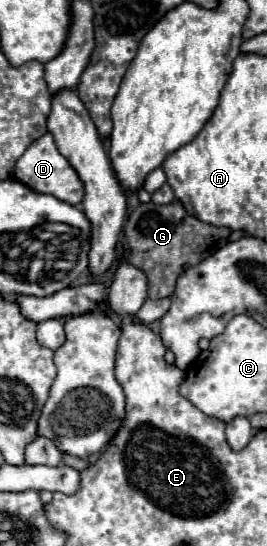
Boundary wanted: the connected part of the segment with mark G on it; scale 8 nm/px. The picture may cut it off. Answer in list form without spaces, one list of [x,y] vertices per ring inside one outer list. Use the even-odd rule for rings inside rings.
[[[176,200],[176,202],[166,204],[166,206],[158,206],[158,204],[152,204],[152,202],[140,204],[128,216],[124,234],[126,234],[126,260],[146,274],[146,280],[148,280],[148,298],[156,300],[156,298],[168,298],[168,296],[172,296],[176,278],[184,270],[188,270],[190,266],[196,266],[204,258],[208,258],[210,254],[214,254],[216,250],[220,250],[226,244],[226,238],[230,236],[230,230],[228,228],[216,228],[216,226],[210,226],[206,222],[200,222],[196,216],[188,214],[186,208]]]

